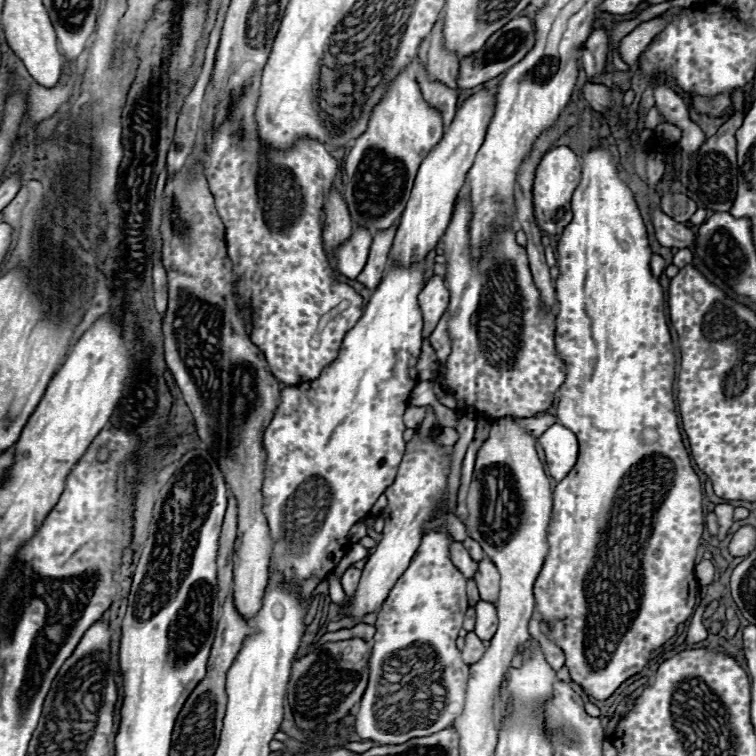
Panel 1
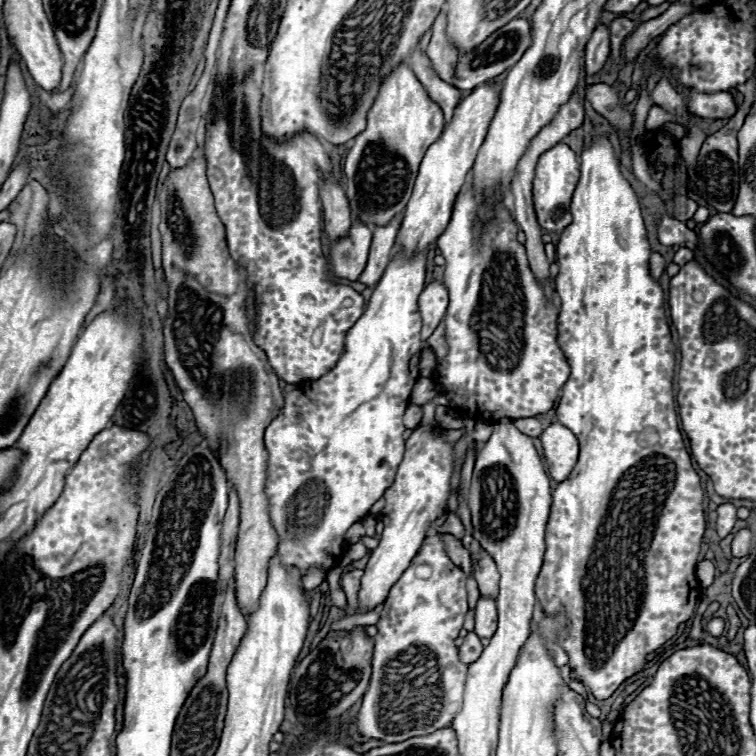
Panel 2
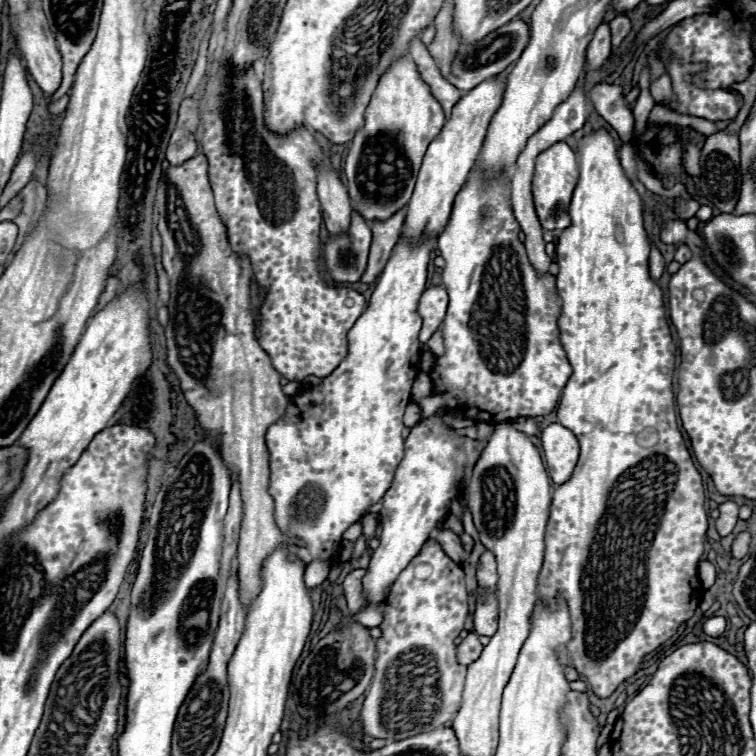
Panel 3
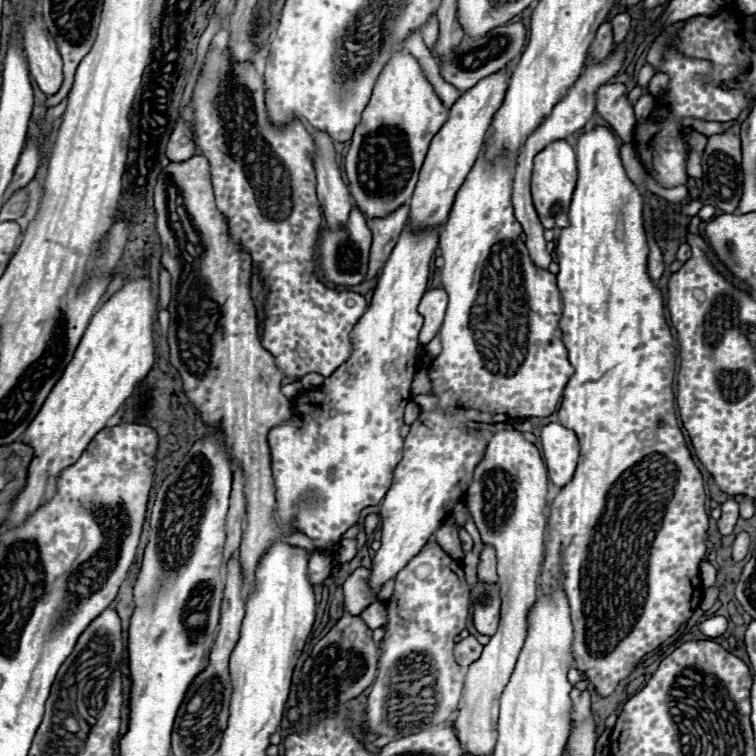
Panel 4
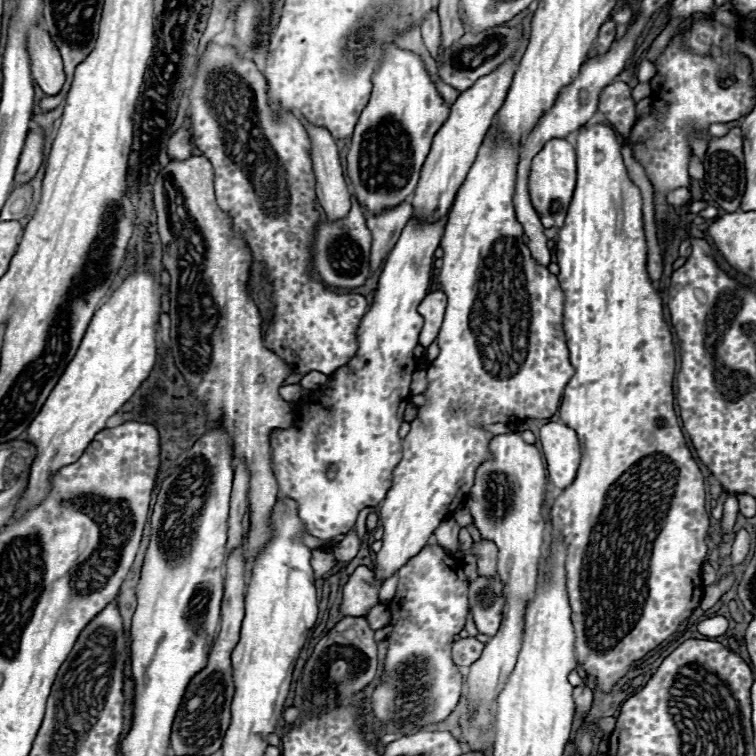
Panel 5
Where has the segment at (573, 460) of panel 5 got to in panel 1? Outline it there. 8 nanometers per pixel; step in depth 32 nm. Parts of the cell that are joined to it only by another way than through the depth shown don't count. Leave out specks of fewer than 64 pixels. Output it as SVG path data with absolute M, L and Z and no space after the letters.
M554 424L538 438L538 442L544 450L550 476L560 482L562 478L568 476L568 472L576 464L576 456L578 456L576 436L568 428Z

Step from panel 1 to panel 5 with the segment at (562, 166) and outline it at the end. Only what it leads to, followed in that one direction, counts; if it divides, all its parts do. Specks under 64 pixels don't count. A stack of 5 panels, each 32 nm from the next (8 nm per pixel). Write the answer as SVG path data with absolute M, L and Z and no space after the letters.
M554 138L534 156L532 170L530 170L530 196L532 196L532 204L534 204L536 212L542 218L544 228L562 228L564 226L574 186L576 186L574 148L564 138Z

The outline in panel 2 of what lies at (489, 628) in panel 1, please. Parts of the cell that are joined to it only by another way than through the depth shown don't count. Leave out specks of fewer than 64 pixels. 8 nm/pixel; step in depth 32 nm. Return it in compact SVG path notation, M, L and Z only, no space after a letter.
M480 598L476 604L476 628L474 632L480 638L492 638L496 632L498 614L496 614L496 602L488 598Z

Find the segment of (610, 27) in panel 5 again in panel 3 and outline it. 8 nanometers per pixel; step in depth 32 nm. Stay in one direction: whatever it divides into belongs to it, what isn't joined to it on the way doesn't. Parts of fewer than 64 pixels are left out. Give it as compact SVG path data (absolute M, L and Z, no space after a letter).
M600 24L598 30L594 32L592 42L588 44L588 50L586 50L586 70L602 68L602 64L610 56L610 46L612 46L610 44L610 26Z

